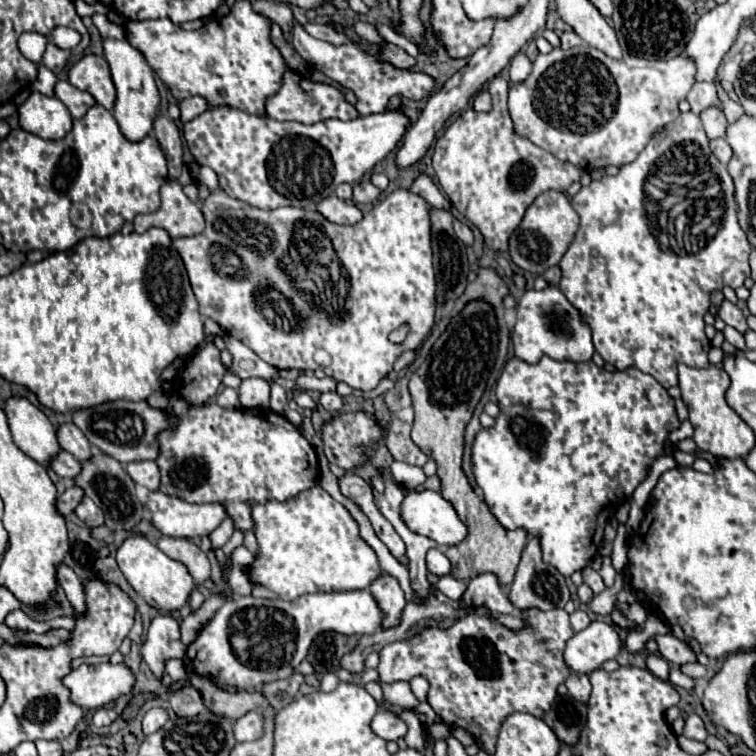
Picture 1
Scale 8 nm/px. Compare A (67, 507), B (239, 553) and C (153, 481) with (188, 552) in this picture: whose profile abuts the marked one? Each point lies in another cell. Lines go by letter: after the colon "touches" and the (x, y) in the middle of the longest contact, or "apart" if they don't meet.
A: apart
B: apart
C: apart

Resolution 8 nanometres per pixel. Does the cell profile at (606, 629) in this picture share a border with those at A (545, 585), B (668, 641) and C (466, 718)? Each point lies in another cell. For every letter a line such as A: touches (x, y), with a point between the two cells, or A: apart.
A: apart
B: apart
C: touches (563, 653)

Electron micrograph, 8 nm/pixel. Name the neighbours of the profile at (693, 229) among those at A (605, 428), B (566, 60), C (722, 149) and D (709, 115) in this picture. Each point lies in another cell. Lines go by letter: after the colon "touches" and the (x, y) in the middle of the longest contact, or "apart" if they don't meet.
A: touches (644, 373)
B: touches (649, 141)
C: touches (714, 154)
D: touches (703, 127)

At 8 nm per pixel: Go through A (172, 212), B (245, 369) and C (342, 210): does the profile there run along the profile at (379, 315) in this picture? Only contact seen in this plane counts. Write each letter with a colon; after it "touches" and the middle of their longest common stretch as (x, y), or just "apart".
A: touches (197, 233)
B: touches (252, 351)
C: touches (338, 223)

